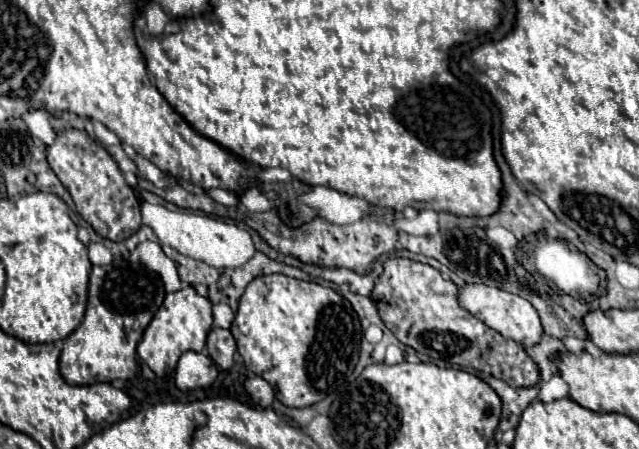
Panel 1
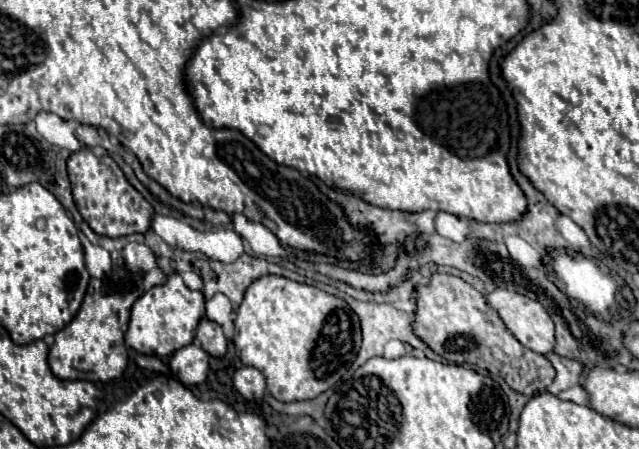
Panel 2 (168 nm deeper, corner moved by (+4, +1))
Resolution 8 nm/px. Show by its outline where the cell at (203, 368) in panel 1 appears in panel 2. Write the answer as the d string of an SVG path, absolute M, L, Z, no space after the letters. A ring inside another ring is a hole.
M190 343L172 353L170 369L184 385L204 383L208 377L208 353L200 345Z

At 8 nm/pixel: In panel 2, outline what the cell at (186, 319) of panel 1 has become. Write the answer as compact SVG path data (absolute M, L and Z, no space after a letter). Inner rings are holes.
M174 273L164 283L154 285L142 297L136 299L136 305L132 305L128 331L124 333L126 345L130 345L132 349L136 349L138 353L144 353L144 355L170 357L176 349L192 343L194 331L204 315L206 315L206 311L204 311L202 291L188 289L182 281L182 277L178 273Z

